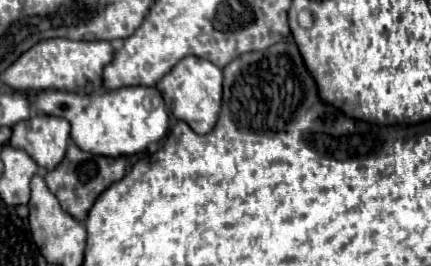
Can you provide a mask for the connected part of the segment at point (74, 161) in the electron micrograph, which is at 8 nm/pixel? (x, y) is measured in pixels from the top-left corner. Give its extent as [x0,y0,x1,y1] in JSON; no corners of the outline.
[44,142,126,220]

